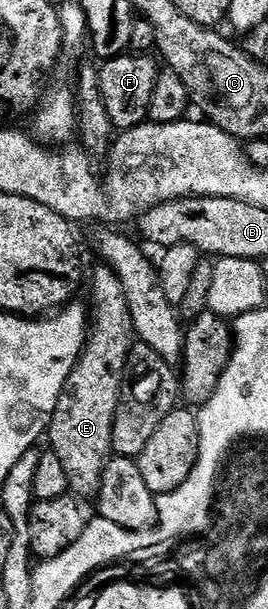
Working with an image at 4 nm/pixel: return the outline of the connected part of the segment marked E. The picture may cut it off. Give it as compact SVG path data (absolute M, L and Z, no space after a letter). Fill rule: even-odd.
M106 266L99 267L90 272L92 304L88 343L46 424L46 440L52 443L49 444L50 450L66 470L69 489L81 498L99 497L104 471L109 460L113 459L114 418L134 347L130 306L126 306L122 284Z

